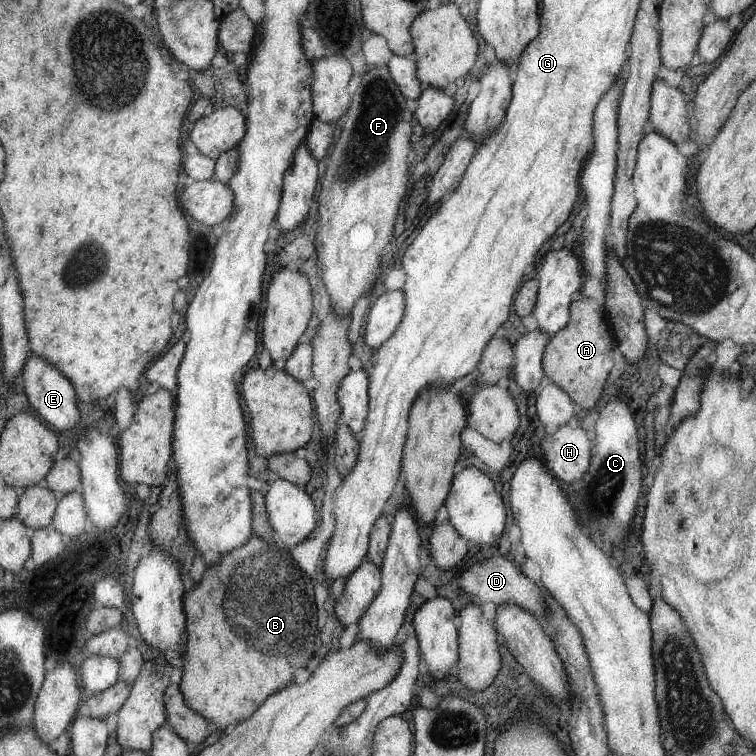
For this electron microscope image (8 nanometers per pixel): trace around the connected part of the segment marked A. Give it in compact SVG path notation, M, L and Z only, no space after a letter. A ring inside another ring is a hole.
M580 296L572 302L571 322L553 335L545 349L543 370L545 376L566 392L582 408L594 408L606 385L608 372L614 366L614 336L604 320L604 314L595 299Z

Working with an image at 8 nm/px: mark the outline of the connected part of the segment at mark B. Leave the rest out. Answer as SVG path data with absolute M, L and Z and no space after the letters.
M255 489L250 492L252 502L252 514L254 514L254 535L243 545L233 549L231 552L220 557L217 563L208 567L203 575L200 583L195 584L194 588L183 596L183 610L187 612L187 642L184 648L184 654L181 654L184 661L182 666L182 682L179 684L180 691L183 692L184 699L194 711L198 711L200 715L208 718L217 728L222 728L222 732L227 732L241 721L246 721L252 714L259 710L265 701L273 693L276 693L284 684L292 681L294 673L298 668L306 668L308 662L319 653L319 649L314 649L314 640L316 640L316 614L310 614L314 608L314 600L312 600L312 584L310 580L304 576L304 572L296 566L296 562L292 560L289 550L277 544L274 540L274 530L269 522L265 510L265 494L261 494Z

